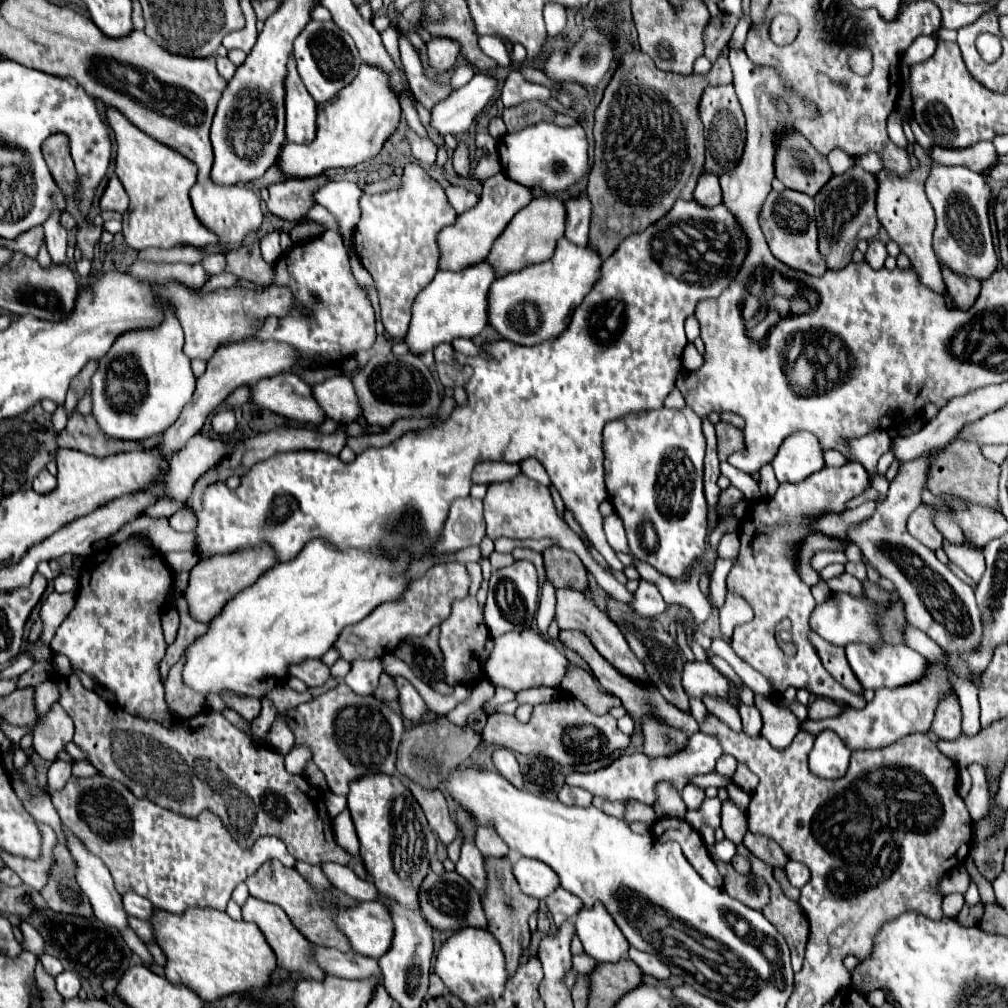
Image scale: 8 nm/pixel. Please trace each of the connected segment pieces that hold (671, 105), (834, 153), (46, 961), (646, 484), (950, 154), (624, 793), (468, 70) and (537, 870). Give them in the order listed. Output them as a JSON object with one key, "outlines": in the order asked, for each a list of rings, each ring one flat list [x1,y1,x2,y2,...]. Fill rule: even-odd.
{"outlines":[[[639,50,623,54,595,110,595,158,587,184,593,202,589,244,597,246,603,260,621,240,665,216,677,198,691,200,705,162,703,124,697,114,701,94,709,84,731,82,733,74,725,54,707,74,689,76,659,70]],[[839,148,831,150,829,156,827,156,827,160,829,160,831,168,833,168,833,174,843,174,843,170,847,170,853,164,853,158,847,152,839,150]],[[43,954,39,960,43,962,45,970,47,970,51,976,57,976,57,974,63,972,63,964,59,962,59,958,55,958,55,956,51,956,51,954]],[[664,408,645,412,631,412,623,418,617,418,613,422,609,422,603,428,603,466,605,466,605,482,607,482,607,492,609,492,609,500,613,502,619,518,625,522,625,532,629,538,629,546,633,550,633,554,651,564,657,572,661,572,667,578,681,578,691,566,695,566,703,556,705,556,705,548,707,548,707,502,705,502,705,494,703,494,703,454,705,454,705,436,701,432,701,418,697,414,693,414,693,410,683,408,683,410,674,411,673,420,669,421,669,412]],[[977,142,965,150,945,150,939,146,931,148,931,158,941,166,965,166,973,172,981,172,985,166,997,160,997,152,991,142]],[[695,732,689,738,687,750,675,754,673,758,645,758,645,754,635,752,635,754,623,754,619,758,615,758,609,766,597,770,597,772,571,772,565,778,565,784,569,786,579,786,589,790,593,796,601,796,605,800,619,800,619,802,627,802,627,800,637,800,643,802,647,806,653,806,657,800,655,794,655,786,659,782,669,782,677,792,681,792,693,776,697,774,709,774,715,770,717,760,721,758,723,748,721,742,715,736,703,734,703,732]],[[469,64,457,66,455,72,453,72,453,76,451,76,451,88,453,88,453,90,459,90,459,88,465,86,471,78,473,78,473,68,471,68]],[[519,858,517,862,513,862,513,876,517,878,523,894,539,900,543,900,557,888,557,874,553,874,549,866,537,860]]]}

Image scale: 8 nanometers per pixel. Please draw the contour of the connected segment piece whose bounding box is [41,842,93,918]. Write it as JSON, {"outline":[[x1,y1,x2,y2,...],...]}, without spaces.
{"outline":[[61,842,53,848,53,866,49,870,49,880,41,890,47,906,55,912,77,914,77,916,93,916,89,900,81,894,75,878,73,878,73,862,69,852]]}

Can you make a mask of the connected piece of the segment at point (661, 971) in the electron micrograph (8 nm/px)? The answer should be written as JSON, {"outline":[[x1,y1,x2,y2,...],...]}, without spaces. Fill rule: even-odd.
{"outline":[[629,950,629,958,645,972,651,974,657,980,667,980,669,978,669,968,655,956,649,952,641,952,641,950]]}

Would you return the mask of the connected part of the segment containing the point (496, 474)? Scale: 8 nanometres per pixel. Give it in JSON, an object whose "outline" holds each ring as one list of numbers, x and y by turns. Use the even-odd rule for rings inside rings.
{"outline":[[481,462,473,470,475,484,493,484,513,480,521,472,519,464,505,464,505,462]]}

